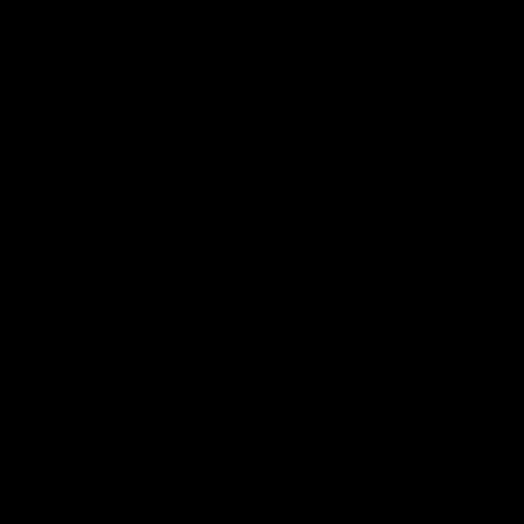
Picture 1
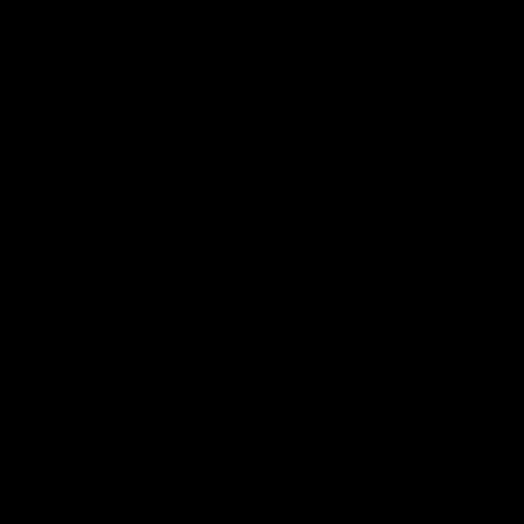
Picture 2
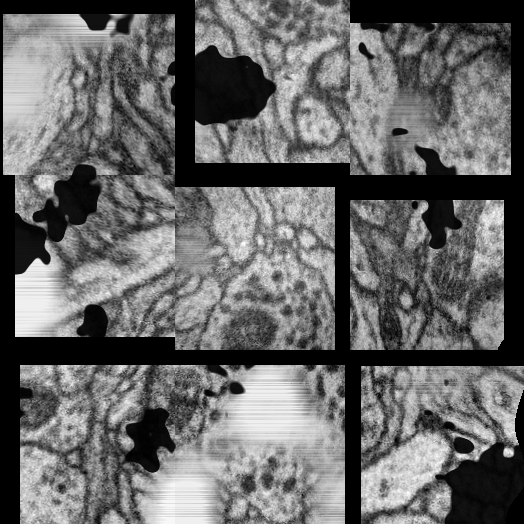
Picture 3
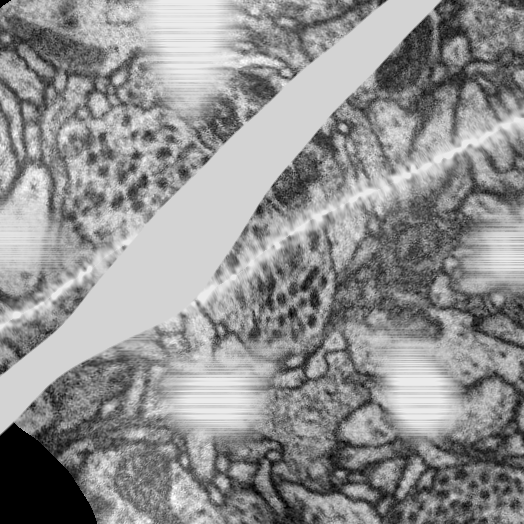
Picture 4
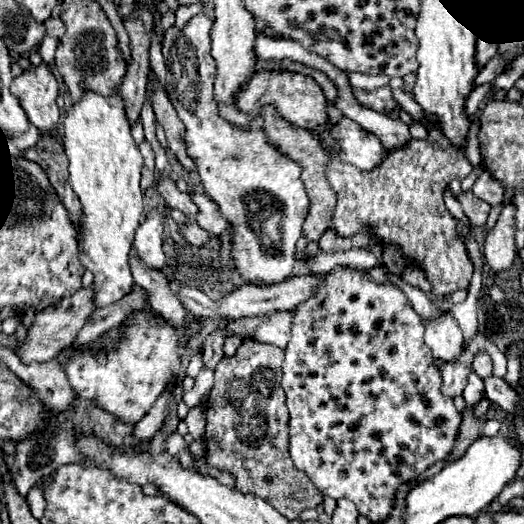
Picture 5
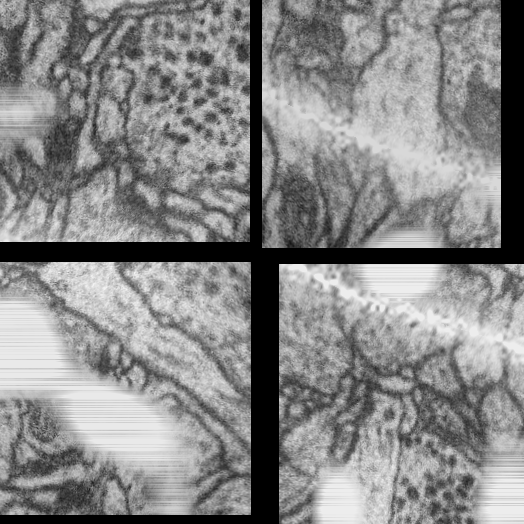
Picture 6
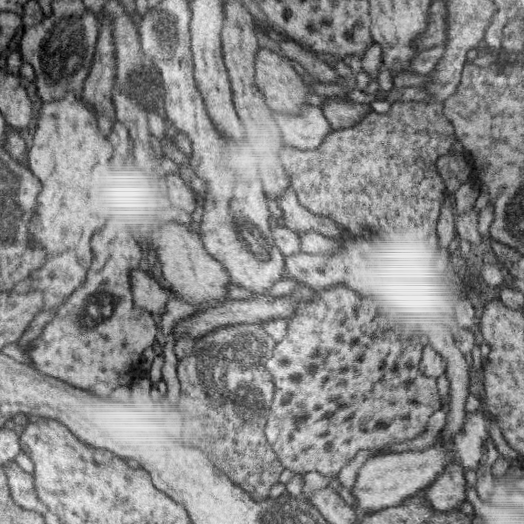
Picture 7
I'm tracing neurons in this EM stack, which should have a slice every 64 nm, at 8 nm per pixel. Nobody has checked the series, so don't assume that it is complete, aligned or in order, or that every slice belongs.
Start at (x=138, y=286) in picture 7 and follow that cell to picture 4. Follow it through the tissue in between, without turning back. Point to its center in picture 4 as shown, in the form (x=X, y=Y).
(x=482, y=208)

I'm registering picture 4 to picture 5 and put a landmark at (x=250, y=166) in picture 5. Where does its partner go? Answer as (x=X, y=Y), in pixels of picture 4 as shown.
(x=451, y=347)

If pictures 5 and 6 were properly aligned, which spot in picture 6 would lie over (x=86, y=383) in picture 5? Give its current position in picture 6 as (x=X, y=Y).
(x=198, y=445)

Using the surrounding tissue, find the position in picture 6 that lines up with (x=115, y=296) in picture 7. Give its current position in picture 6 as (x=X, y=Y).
(x=137, y=499)

